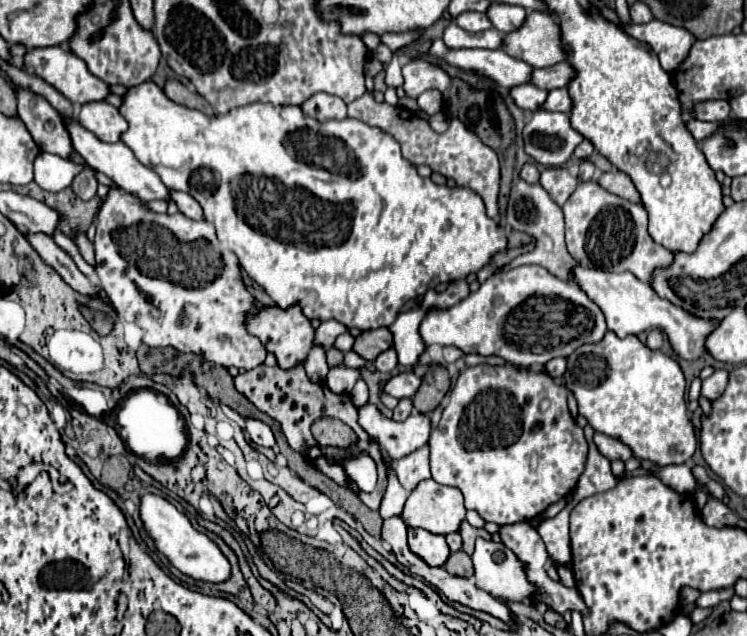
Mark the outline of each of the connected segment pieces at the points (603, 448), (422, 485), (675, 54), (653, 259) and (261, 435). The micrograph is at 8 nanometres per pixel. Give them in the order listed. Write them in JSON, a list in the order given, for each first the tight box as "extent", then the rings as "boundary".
[{"extent":[593,432,633,462],"boundary":[[[595,432],[593,442],[595,442],[597,450],[599,450],[605,458],[609,458],[609,460],[621,460],[621,462],[627,462],[629,458],[633,458],[631,448],[625,446],[621,440],[615,440],[615,438],[611,438],[611,436],[605,436],[605,434]]]},{"extent":[403,478,465,534],"boundary":[[[431,478],[419,482],[407,498],[403,520],[407,526],[425,528],[433,534],[459,532],[459,524],[465,520],[461,490],[437,484]]]},{"extent":[623,20,695,72],"boundary":[[[651,20],[649,24],[631,24],[623,28],[625,32],[629,32],[629,36],[647,42],[667,72],[671,72],[673,68],[677,68],[677,64],[681,64],[681,60],[685,60],[689,48],[695,42],[695,38],[683,28],[673,28],[671,24],[661,24],[659,20]]]},{"extent":[563,180,673,282],"boundary":[[[595,180],[581,182],[563,206],[567,250],[585,268],[607,272],[633,272],[639,280],[649,282],[657,268],[673,264],[673,252],[653,242],[647,232],[647,212],[643,204],[619,198]]]},{"extent":[245,418,275,448],"boundary":[[[247,418],[245,420],[247,426],[245,426],[245,432],[247,436],[251,438],[251,442],[259,444],[259,446],[267,446],[267,448],[275,448],[275,436],[271,432],[271,428],[259,420],[253,420],[253,418]]]}]

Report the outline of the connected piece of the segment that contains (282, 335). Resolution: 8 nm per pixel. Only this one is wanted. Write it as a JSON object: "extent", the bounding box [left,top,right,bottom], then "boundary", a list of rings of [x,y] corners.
{"extent":[245,304,315,370],"boundary":[[[259,304],[257,314],[247,314],[245,316],[245,328],[247,328],[249,334],[253,334],[253,336],[257,336],[261,340],[265,350],[275,356],[277,366],[283,368],[283,370],[291,370],[297,364],[305,364],[309,350],[315,346],[313,344],[315,328],[311,326],[311,320],[301,312],[299,304],[293,304],[287,310],[283,310],[279,306]]]}

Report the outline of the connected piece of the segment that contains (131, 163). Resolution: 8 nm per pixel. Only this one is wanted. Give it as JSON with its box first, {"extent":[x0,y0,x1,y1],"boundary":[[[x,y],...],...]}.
{"extent":[67,120,171,202],"boundary":[[[73,120],[73,124],[67,124],[67,128],[69,128],[69,134],[71,134],[73,146],[81,154],[81,158],[91,168],[95,168],[97,172],[103,172],[107,178],[111,178],[115,186],[119,186],[121,190],[125,190],[129,194],[135,194],[143,202],[149,202],[149,200],[165,200],[165,202],[169,202],[171,200],[171,192],[161,182],[161,178],[149,166],[143,166],[125,144],[121,144],[121,142],[115,142],[115,144],[101,142],[101,140],[97,140],[97,136],[93,136],[93,132],[81,128],[81,124],[77,120]]]}

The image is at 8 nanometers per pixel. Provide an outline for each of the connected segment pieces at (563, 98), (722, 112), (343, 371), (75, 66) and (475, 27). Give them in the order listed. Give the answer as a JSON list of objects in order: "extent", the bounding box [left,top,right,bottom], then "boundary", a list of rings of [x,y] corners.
[{"extent":[541,88,569,112],"boundary":[[[555,88],[549,90],[547,100],[543,102],[541,110],[557,110],[557,112],[569,112],[569,94],[565,88]]]},{"extent":[695,100,731,122],"boundary":[[[709,100],[695,106],[695,118],[709,120],[709,122],[721,122],[731,116],[731,106],[727,100]]]},{"extent":[327,364,359,394],"boundary":[[[343,364],[330,368],[327,374],[327,388],[337,394],[349,394],[353,384],[359,380],[359,370],[345,367]]]},{"extent":[23,46,109,104],"boundary":[[[45,46],[45,48],[31,48],[23,56],[23,64],[29,72],[41,76],[45,82],[53,84],[65,98],[69,98],[73,104],[85,104],[89,100],[103,100],[109,94],[109,88],[103,80],[93,76],[85,62],[79,56],[73,56],[65,46]]]},{"extent":[455,12,491,32],"boundary":[[[461,12],[455,22],[467,30],[467,32],[481,32],[481,30],[487,30],[491,28],[489,24],[489,18],[483,14],[483,12]]]}]

